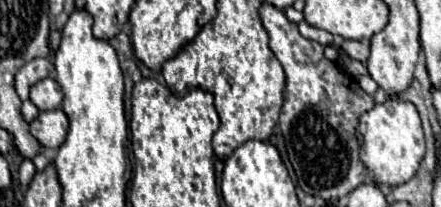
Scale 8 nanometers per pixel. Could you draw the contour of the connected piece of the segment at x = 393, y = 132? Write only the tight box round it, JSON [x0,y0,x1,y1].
[358,97,424,187]

